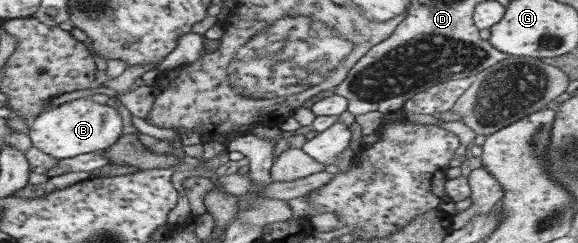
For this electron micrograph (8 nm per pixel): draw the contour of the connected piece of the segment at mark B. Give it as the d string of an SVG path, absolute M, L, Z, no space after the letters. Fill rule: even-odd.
M75 99L56 106L48 106L36 117L26 130L31 145L56 160L72 158L79 154L107 149L122 132L120 115L114 106L97 103L91 99Z

